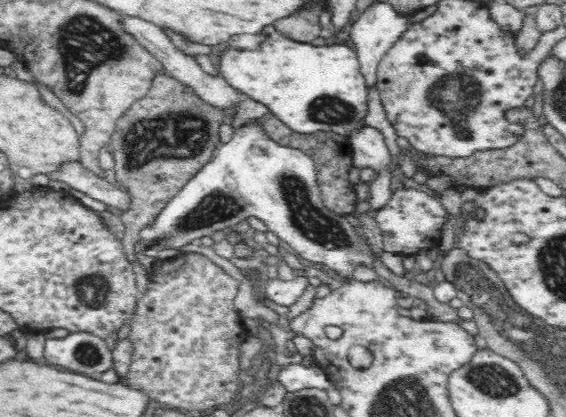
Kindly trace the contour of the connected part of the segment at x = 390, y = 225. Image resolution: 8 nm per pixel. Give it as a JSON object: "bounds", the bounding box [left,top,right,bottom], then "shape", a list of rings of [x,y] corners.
{"bounds":[371,187,446,257],"shape":[[[412,187],[394,191],[392,197],[384,203],[384,207],[371,212],[380,227],[384,252],[399,254],[402,257],[416,256],[420,253],[420,249],[437,245],[444,223],[446,223],[446,214],[446,209],[442,207],[440,199]]]}

